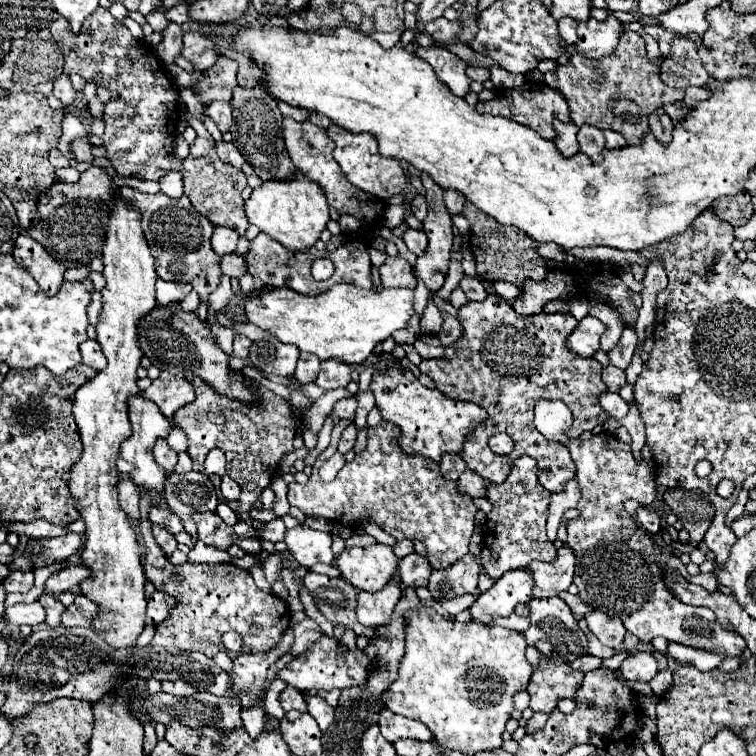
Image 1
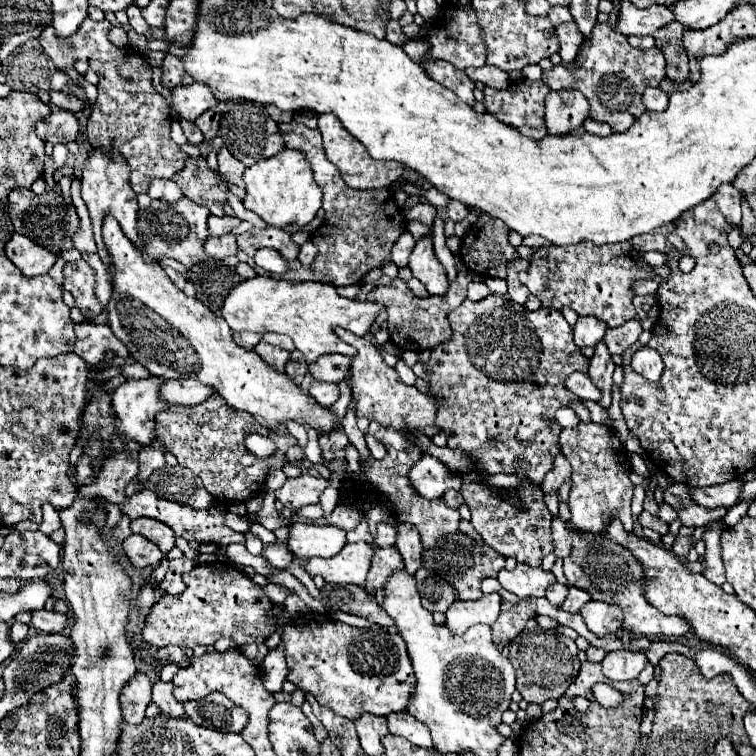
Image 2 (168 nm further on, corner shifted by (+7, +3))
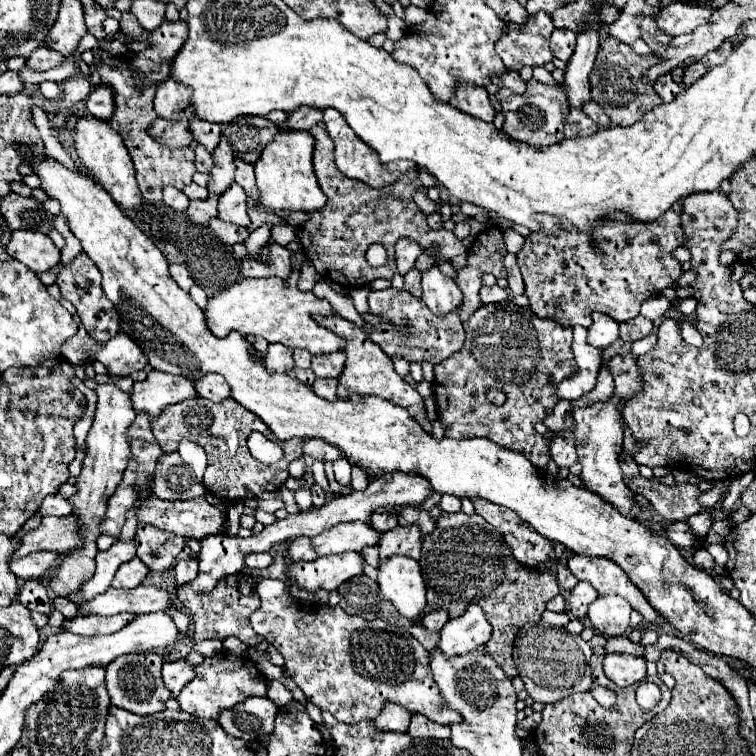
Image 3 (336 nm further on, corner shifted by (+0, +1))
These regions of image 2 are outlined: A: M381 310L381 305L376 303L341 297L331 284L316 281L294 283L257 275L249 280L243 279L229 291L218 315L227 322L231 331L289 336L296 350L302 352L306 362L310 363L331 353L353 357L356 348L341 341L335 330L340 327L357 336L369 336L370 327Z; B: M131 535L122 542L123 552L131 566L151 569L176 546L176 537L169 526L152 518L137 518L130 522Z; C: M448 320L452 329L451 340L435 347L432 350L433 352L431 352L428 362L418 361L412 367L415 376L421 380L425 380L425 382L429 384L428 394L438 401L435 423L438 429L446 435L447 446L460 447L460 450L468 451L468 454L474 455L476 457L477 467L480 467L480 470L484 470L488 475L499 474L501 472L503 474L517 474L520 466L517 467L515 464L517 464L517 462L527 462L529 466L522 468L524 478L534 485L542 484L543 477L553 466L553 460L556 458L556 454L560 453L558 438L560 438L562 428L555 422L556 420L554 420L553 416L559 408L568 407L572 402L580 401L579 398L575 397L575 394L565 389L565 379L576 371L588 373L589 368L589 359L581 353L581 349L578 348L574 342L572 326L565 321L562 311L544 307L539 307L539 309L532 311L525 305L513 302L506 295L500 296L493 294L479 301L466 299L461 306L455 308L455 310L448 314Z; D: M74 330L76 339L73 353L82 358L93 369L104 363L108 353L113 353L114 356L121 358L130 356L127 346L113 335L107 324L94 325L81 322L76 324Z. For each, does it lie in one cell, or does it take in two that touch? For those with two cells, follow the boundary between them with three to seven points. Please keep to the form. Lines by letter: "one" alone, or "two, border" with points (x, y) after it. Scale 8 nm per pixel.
A: one
B: two, border (132, 533), (140, 534), (147, 540), (150, 540), (164, 555)
C: one
D: one

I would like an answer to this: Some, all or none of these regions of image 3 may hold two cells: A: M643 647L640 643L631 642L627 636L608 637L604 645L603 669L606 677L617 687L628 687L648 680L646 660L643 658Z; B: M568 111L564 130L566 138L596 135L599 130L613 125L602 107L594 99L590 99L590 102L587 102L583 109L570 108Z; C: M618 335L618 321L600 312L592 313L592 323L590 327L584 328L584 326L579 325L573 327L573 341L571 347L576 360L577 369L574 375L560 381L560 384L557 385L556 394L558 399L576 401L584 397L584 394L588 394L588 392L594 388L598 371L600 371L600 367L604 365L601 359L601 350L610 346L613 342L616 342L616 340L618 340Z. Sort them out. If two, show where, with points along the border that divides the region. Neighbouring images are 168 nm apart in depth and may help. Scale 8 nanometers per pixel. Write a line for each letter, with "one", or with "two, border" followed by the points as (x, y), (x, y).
A: two, border (606, 653), (625, 652), (642, 657)
B: two, border (583, 109), (591, 119), (601, 128)
C: two, border (587, 328), (586, 341), (594, 347), (601, 349)

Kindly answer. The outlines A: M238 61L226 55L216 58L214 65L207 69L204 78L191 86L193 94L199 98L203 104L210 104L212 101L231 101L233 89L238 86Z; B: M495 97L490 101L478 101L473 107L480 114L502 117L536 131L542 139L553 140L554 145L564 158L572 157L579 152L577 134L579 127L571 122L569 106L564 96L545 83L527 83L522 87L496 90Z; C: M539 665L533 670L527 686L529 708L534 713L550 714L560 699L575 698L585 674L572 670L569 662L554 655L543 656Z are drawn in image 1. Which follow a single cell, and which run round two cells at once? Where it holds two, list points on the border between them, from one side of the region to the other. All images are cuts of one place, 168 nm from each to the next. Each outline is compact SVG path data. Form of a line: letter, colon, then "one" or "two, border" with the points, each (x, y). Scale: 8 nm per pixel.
A: one
B: two, border (571, 122), (563, 122), (557, 119), (553, 124), (553, 139)
C: one

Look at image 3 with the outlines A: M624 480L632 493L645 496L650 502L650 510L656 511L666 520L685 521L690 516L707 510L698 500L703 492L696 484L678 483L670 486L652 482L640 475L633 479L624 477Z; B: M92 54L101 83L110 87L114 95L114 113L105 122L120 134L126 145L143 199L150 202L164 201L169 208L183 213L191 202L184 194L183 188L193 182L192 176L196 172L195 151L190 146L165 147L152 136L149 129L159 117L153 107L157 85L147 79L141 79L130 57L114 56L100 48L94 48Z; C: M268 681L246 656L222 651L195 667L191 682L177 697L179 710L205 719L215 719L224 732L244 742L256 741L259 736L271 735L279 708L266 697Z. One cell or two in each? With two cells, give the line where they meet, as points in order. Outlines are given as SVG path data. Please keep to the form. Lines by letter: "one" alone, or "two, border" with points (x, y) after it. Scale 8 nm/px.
A: one
B: two, border (182, 190), (172, 185), (166, 185), (162, 189), (163, 200)
C: two, border (265, 697), (248, 697), (231, 707), (224, 708), (216, 718)

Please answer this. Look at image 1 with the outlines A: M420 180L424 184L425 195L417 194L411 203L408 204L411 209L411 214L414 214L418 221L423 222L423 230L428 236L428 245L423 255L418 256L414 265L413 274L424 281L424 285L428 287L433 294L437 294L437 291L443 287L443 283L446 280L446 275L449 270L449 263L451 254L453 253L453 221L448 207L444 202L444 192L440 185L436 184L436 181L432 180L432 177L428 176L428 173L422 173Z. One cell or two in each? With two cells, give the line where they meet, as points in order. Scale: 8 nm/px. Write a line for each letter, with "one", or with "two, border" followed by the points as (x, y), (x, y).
A: two, border (423, 195), (428, 208), (427, 216), (423, 222)

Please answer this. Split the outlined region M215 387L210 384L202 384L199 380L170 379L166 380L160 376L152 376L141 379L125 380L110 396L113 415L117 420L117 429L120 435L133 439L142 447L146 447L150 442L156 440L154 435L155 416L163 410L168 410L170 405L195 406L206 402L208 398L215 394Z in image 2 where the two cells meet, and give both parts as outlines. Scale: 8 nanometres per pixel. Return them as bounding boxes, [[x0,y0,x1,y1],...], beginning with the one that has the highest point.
[[110,375,171,448],[161,378,215,406]]

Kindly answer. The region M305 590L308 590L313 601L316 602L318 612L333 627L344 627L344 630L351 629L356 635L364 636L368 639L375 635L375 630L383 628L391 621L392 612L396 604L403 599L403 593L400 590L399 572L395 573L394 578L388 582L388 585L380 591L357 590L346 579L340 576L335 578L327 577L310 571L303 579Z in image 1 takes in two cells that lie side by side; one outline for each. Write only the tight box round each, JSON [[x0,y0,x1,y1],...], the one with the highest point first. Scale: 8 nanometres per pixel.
[[303,571,375,639],[356,572,403,630]]

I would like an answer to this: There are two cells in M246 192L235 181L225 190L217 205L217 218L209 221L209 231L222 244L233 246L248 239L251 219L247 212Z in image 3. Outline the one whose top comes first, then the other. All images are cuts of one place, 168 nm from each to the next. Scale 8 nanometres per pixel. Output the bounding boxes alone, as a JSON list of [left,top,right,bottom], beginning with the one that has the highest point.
[[217,181,251,229],[209,218,249,246]]

